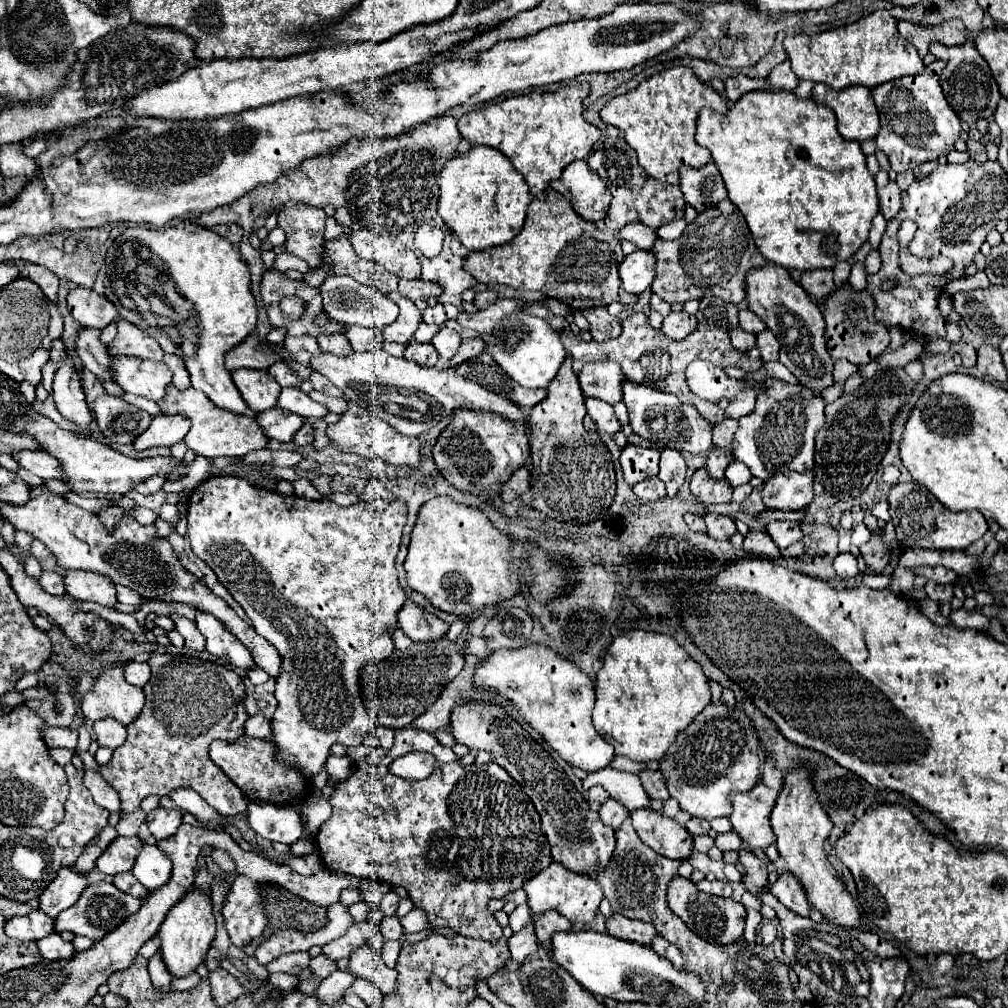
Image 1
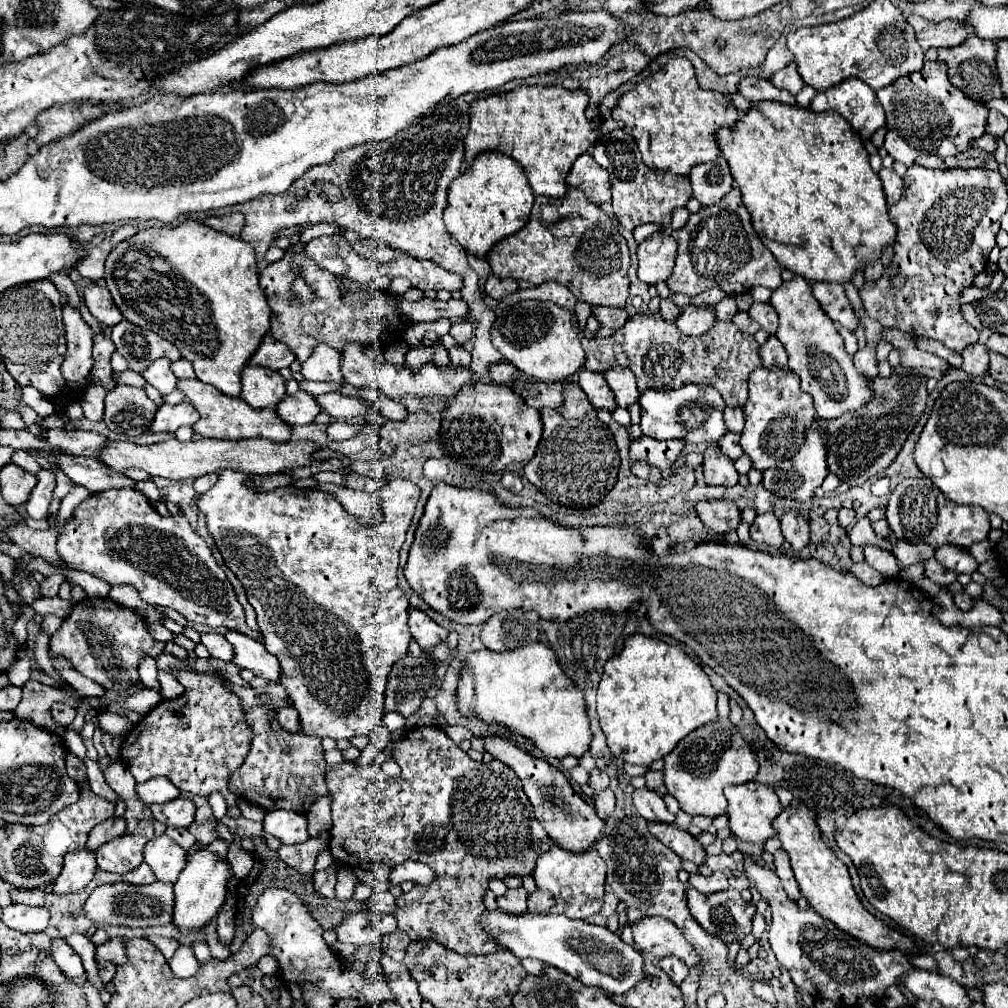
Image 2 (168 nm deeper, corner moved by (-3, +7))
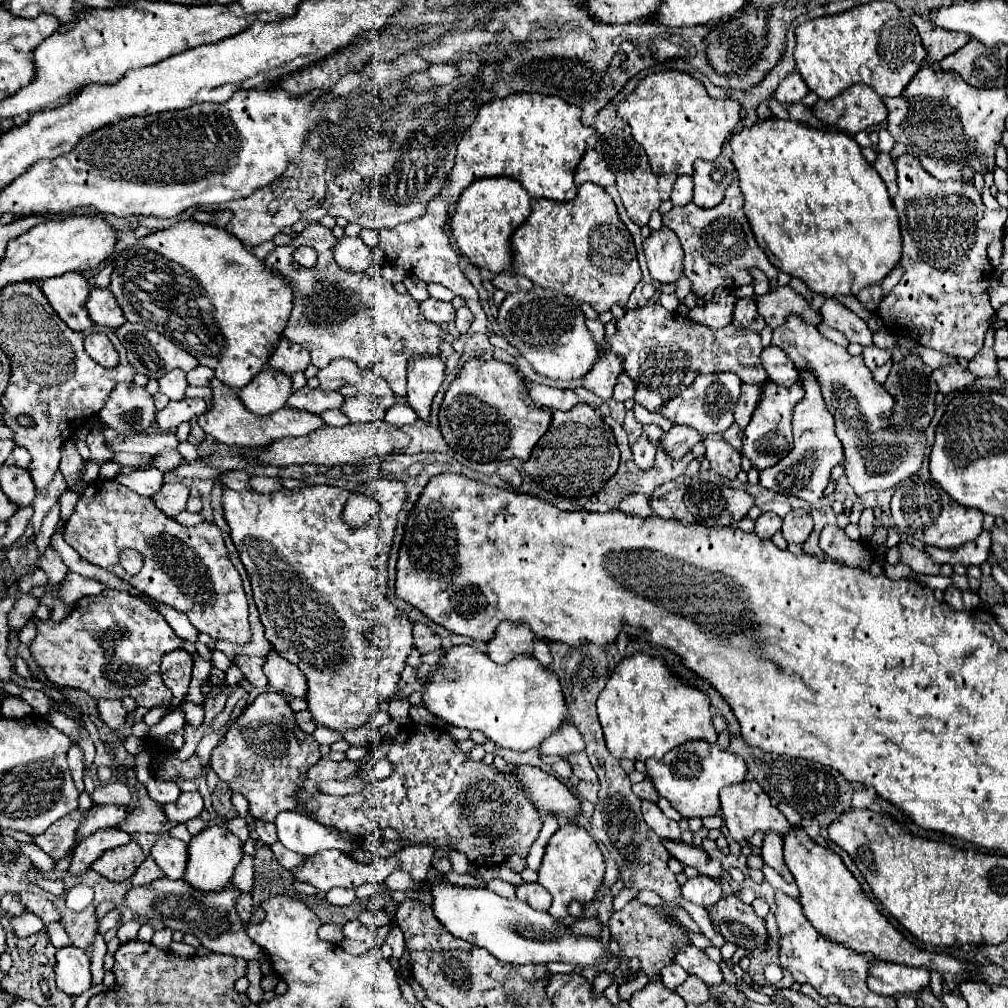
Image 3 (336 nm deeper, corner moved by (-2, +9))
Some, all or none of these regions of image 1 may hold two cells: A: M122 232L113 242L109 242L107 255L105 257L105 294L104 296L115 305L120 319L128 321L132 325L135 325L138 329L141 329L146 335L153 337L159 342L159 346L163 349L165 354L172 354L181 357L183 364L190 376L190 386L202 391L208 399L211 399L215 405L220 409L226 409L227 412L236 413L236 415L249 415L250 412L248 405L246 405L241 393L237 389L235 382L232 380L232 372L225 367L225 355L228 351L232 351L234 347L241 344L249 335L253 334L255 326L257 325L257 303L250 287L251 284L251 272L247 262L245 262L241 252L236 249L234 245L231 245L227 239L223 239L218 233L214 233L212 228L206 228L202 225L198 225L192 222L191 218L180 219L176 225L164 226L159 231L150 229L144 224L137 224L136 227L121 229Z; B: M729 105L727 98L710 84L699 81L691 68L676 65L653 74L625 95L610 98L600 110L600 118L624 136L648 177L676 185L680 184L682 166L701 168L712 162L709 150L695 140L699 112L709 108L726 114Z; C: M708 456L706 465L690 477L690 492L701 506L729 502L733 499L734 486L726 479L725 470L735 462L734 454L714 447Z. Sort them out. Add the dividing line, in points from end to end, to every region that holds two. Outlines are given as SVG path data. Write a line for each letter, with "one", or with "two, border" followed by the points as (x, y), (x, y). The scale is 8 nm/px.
A: one
B: one
C: two, border (703, 467), (712, 477), (725, 479)

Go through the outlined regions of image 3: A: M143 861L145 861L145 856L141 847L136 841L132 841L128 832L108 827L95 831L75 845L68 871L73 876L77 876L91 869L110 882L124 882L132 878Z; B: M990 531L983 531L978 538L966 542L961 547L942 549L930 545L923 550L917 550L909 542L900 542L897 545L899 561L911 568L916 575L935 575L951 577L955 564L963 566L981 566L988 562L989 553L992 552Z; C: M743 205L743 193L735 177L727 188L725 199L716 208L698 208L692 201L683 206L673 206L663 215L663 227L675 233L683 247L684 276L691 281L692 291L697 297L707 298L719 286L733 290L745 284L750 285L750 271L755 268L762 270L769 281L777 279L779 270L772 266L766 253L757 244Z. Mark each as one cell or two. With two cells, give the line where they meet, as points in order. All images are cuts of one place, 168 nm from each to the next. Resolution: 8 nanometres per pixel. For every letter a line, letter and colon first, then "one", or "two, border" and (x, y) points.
A: two, border (131, 840), (129, 843), (117, 845), (103, 851), (90, 864), (90, 868)
B: two, border (923, 551), (935, 562), (947, 563), (951, 567)
C: one

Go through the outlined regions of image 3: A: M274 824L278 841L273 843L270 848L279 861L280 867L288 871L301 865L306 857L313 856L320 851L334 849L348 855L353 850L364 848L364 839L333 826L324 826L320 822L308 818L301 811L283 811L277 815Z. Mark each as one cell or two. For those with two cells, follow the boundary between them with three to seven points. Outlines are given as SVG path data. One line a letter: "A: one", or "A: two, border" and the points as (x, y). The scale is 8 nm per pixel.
A: two, border (278, 841), (292, 851), (305, 857)

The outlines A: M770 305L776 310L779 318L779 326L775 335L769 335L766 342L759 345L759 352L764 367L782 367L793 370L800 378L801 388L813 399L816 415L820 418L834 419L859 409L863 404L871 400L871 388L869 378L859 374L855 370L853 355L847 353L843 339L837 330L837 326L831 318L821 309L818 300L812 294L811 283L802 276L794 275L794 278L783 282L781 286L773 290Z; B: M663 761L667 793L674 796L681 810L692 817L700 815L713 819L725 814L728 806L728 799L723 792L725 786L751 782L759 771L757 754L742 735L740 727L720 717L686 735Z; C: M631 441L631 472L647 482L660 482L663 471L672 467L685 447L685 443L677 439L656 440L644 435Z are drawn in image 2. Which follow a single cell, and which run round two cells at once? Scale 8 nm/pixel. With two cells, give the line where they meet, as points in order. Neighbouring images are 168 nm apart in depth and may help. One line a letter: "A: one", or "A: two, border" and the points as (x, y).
A: two, border (776, 335), (787, 355), (788, 367)
B: one
C: two, border (632, 465), (637, 461), (645, 461), (662, 471)

